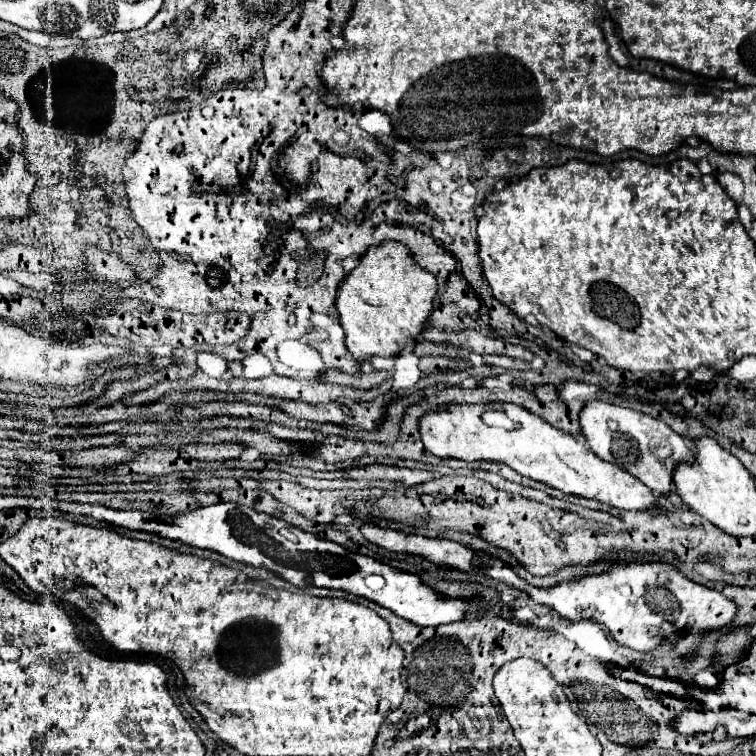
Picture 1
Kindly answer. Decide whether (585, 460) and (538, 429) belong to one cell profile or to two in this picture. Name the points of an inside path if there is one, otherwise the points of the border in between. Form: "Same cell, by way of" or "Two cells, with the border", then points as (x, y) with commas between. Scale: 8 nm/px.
Same cell, by way of (563, 448)

